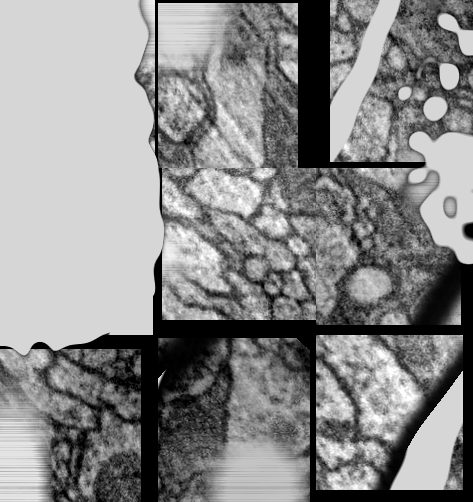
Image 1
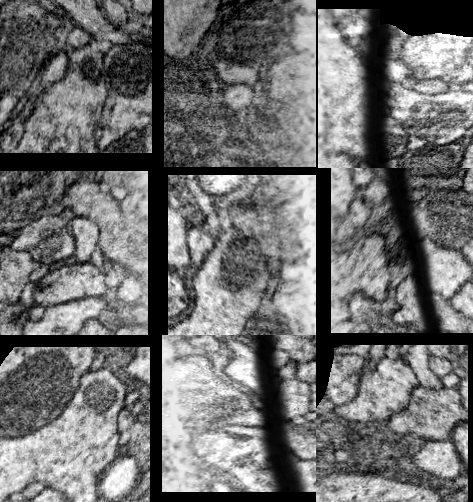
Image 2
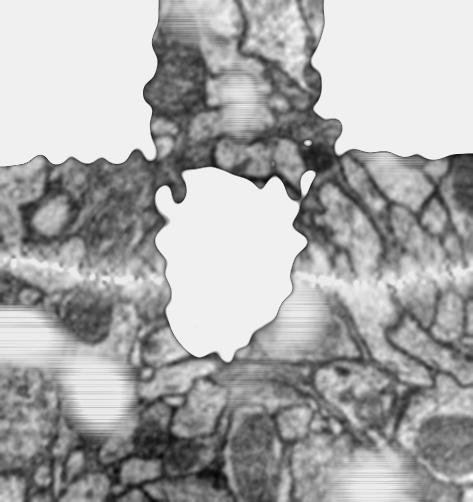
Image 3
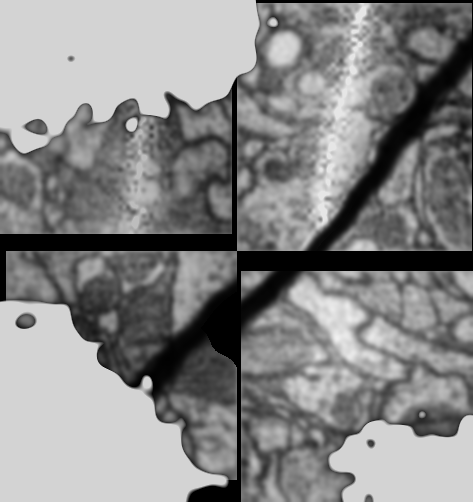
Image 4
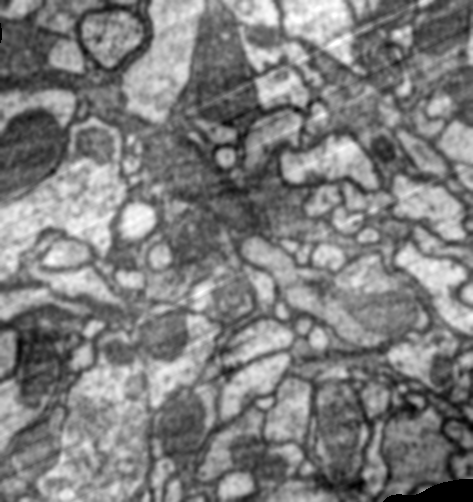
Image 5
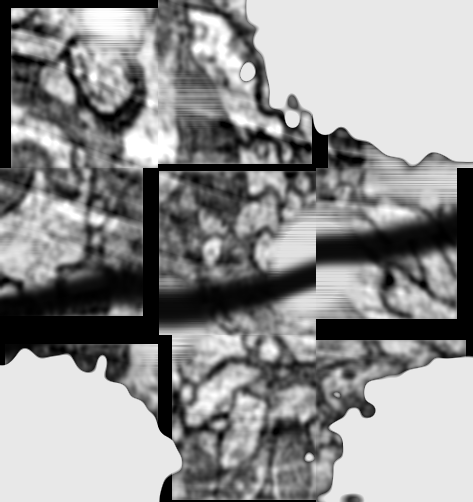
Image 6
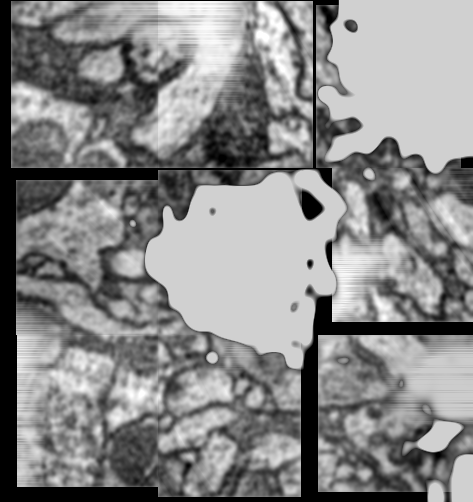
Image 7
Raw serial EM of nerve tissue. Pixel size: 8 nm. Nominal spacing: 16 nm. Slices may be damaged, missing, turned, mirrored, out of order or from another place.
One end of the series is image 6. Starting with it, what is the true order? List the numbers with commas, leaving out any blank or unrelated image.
6, 7, 3, 2, 4, 1, 5

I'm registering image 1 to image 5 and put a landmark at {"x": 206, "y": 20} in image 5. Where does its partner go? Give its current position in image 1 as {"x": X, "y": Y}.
{"x": 269, "y": 91}

